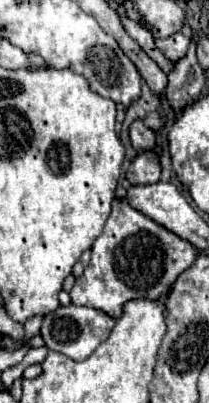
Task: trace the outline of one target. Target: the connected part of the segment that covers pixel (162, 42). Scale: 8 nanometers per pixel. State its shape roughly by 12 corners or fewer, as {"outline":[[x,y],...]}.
{"outline":[[182,33],[156,39],[156,47],[174,63],[186,57],[190,39]]}

